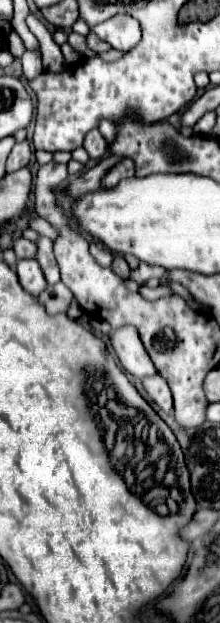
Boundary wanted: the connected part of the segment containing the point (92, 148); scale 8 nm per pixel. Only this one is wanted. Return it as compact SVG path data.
M94 128L94 132L86 134L86 140L84 140L82 146L84 146L84 150L88 152L90 158L102 158L106 154L106 140L98 132L98 128Z

